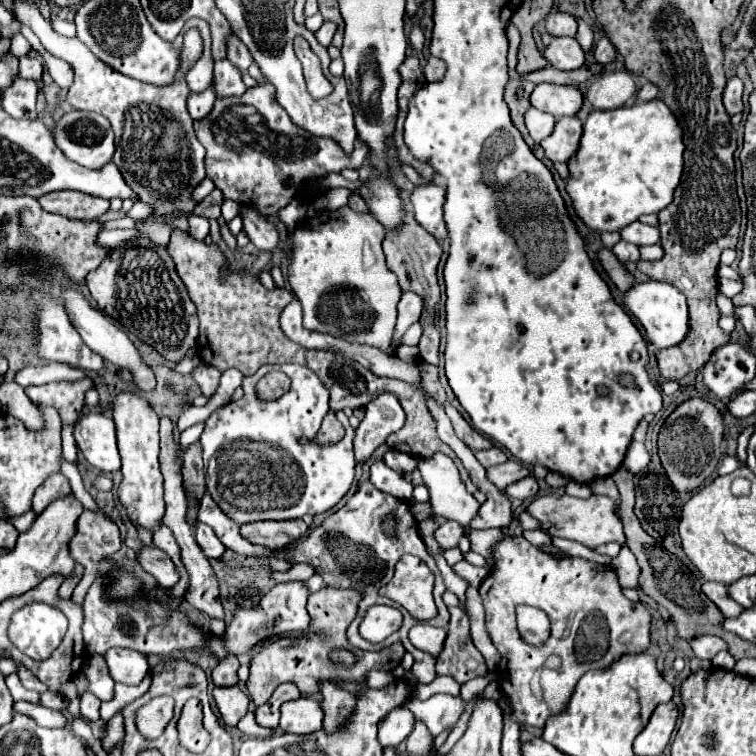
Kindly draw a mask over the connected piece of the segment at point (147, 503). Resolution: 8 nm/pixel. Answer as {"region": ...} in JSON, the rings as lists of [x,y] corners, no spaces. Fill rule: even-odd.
{"region":[[[117,393],[113,399],[113,421],[117,427],[117,447],[121,455],[123,481],[119,483],[117,495],[121,505],[133,523],[147,529],[161,525],[165,511],[163,503],[163,479],[159,471],[159,415],[149,401],[137,393]]]}

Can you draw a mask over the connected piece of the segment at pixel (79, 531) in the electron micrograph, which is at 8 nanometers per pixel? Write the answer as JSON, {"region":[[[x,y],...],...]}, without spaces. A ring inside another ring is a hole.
{"region":[[[83,511],[75,525],[75,535],[69,541],[71,557],[85,567],[85,575],[73,591],[73,599],[83,603],[87,589],[99,575],[103,559],[109,559],[121,549],[119,527],[101,513]]]}

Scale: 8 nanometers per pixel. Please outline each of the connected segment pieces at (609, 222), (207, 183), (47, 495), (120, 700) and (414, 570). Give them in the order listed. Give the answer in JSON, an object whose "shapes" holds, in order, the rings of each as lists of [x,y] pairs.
{"shapes":[[[[645,101],[631,107],[619,107],[613,111],[591,111],[581,137],[581,151],[569,161],[571,179],[567,179],[567,193],[579,217],[599,231],[615,231],[633,223],[639,215],[659,213],[673,201],[673,191],[683,173],[683,129],[673,111],[661,101]]],[[[208,177],[205,178],[197,187],[193,188],[193,191],[191,191],[191,195],[193,199],[197,201],[197,204],[199,204],[207,195],[210,194],[210,192],[215,188],[215,185],[211,179]]],[[[61,473],[57,475],[51,475],[39,489],[37,489],[37,495],[33,497],[33,511],[39,515],[47,509],[47,505],[51,505],[53,501],[65,497],[65,495],[71,495],[71,485],[69,485],[69,479]]],[[[153,673],[147,675],[147,677],[145,677],[139,685],[135,685],[135,687],[129,687],[129,685],[123,685],[123,683],[115,683],[115,699],[109,701],[109,703],[103,703],[103,719],[109,721],[109,719],[111,719],[115,713],[119,713],[127,703],[131,703],[131,701],[139,699],[141,695],[145,695],[147,689],[149,689],[149,685],[151,685],[151,677],[153,677]]],[[[403,555],[393,578],[381,589],[381,595],[401,603],[415,619],[433,619],[437,615],[433,583],[433,573],[419,557]]]]}

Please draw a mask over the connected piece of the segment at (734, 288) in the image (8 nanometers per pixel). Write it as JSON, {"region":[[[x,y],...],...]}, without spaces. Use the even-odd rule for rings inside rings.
{"region":[[[719,279],[719,291],[727,297],[735,297],[742,290],[742,283],[731,279]]]}

